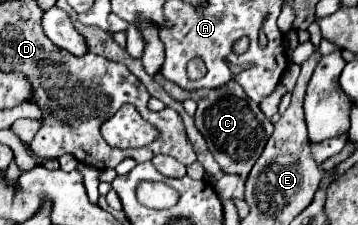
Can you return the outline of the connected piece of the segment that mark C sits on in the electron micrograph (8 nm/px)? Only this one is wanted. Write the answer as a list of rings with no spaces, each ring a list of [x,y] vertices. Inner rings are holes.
[[[160,72],[154,78],[174,100],[186,100],[192,98],[198,104],[198,110],[194,114],[196,120],[196,128],[202,132],[202,136],[208,142],[210,152],[214,154],[214,160],[218,162],[218,166],[222,168],[222,172],[228,174],[240,174],[242,178],[248,176],[250,168],[254,166],[254,162],[258,160],[258,156],[262,154],[262,148],[266,144],[266,140],[272,134],[272,122],[262,114],[260,106],[256,102],[252,102],[246,92],[230,82],[224,84],[222,88],[216,90],[194,90],[194,92],[186,92],[184,88],[178,88],[178,84],[166,80]]]

